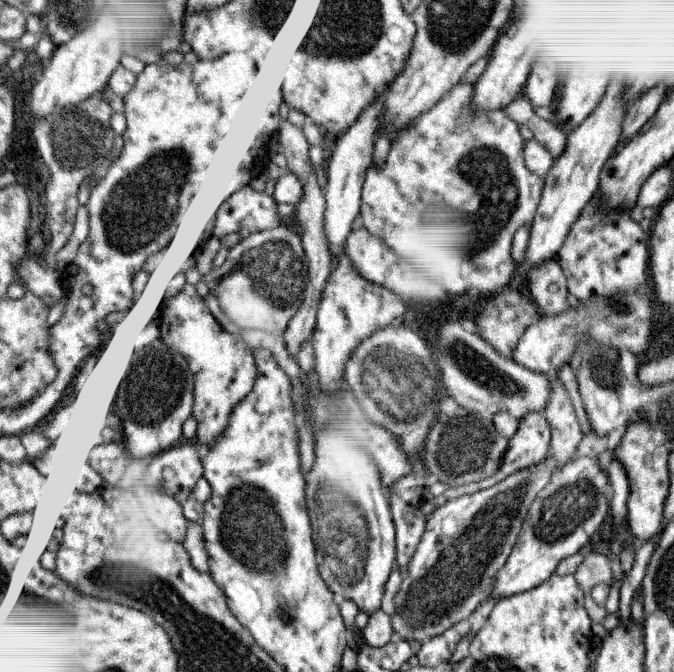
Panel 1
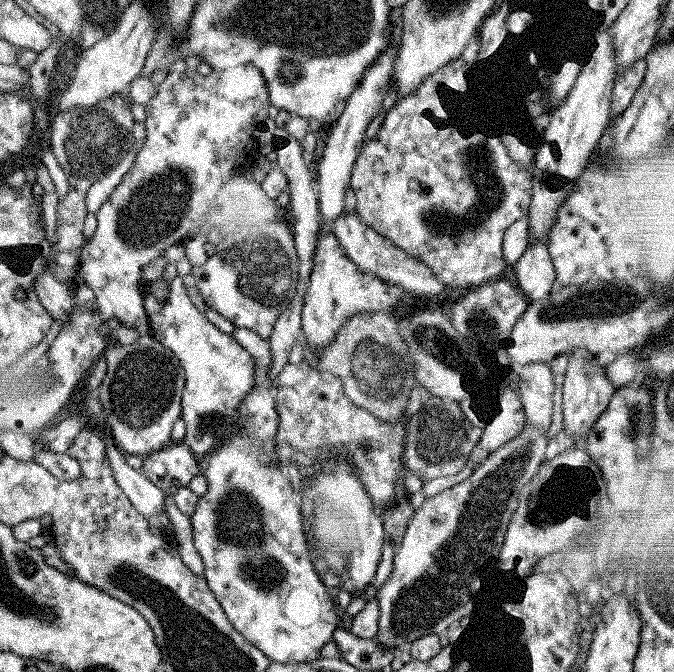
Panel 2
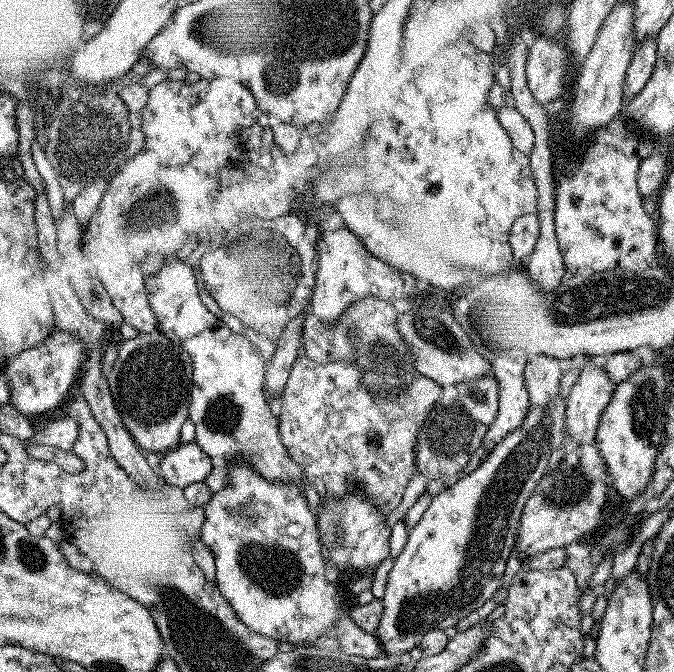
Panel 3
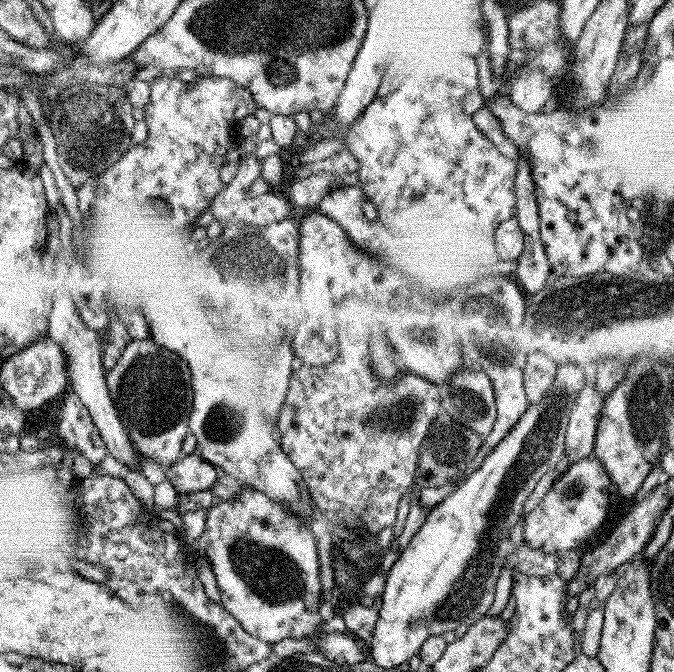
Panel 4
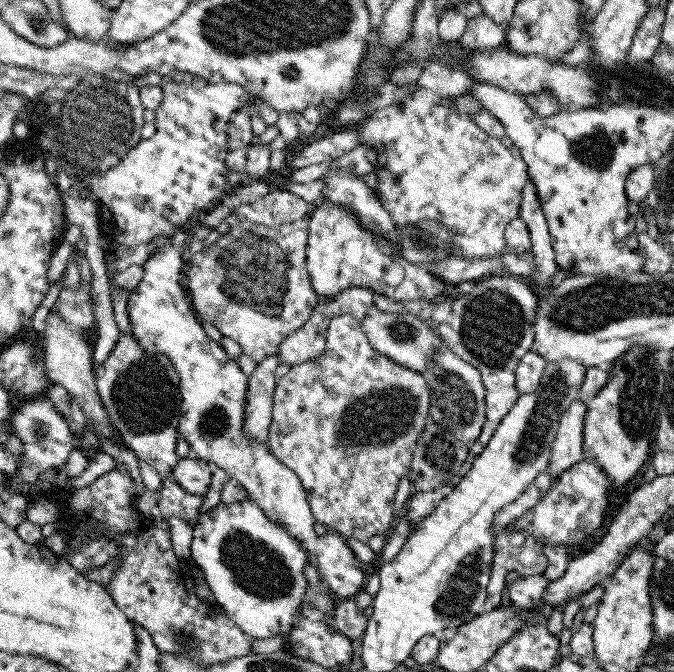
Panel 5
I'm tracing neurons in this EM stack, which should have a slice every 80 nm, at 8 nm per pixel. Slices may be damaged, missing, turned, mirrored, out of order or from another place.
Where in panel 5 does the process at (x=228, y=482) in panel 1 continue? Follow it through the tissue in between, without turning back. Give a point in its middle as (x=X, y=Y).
(x=256, y=570)

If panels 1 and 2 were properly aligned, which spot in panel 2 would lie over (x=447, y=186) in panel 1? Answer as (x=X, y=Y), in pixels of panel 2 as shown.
(x=437, y=181)

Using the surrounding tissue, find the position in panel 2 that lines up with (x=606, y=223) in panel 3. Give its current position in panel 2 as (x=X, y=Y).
(x=597, y=229)

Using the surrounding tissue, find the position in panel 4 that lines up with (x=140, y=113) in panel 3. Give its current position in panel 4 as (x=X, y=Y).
(x=141, y=106)

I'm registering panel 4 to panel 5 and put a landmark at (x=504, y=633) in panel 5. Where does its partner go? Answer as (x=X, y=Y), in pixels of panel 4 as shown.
(x=512, y=634)

